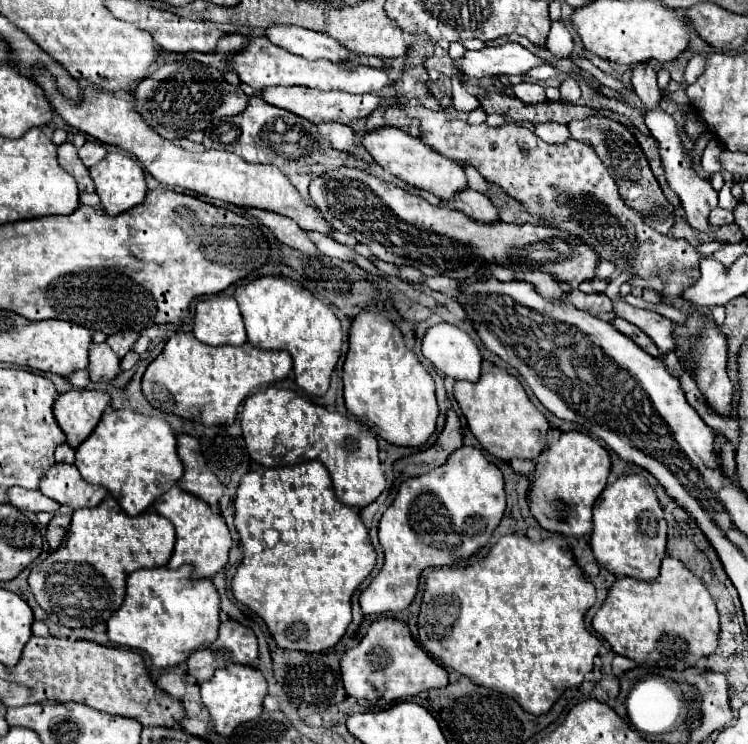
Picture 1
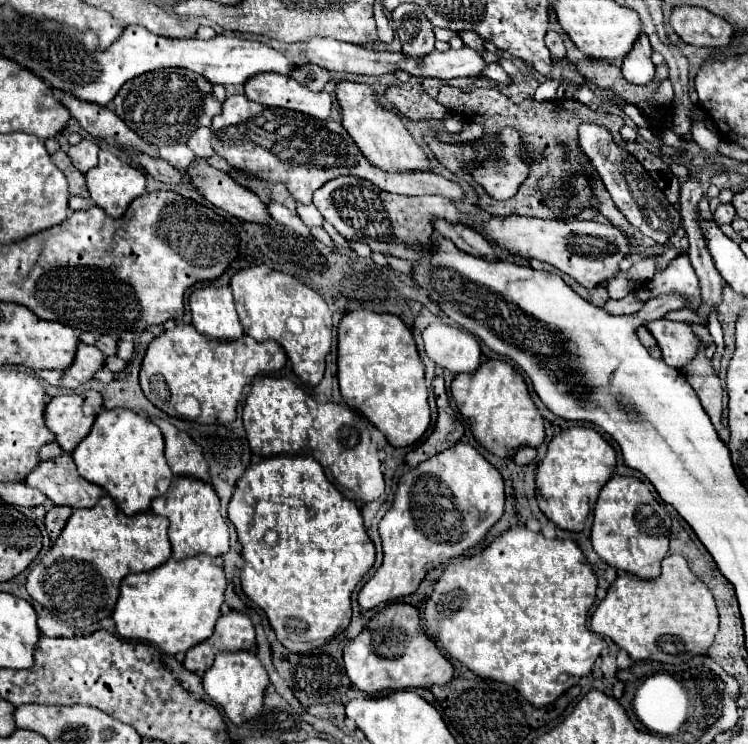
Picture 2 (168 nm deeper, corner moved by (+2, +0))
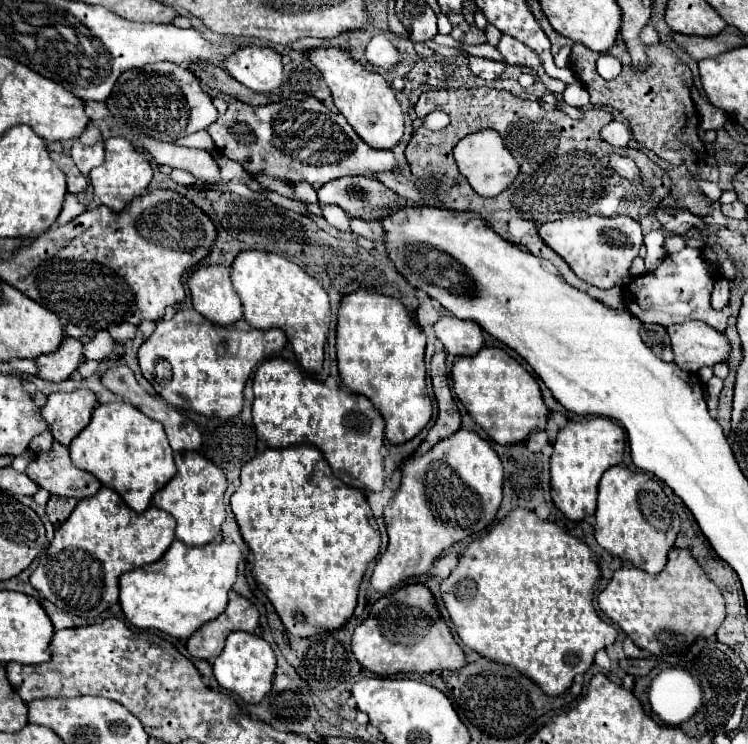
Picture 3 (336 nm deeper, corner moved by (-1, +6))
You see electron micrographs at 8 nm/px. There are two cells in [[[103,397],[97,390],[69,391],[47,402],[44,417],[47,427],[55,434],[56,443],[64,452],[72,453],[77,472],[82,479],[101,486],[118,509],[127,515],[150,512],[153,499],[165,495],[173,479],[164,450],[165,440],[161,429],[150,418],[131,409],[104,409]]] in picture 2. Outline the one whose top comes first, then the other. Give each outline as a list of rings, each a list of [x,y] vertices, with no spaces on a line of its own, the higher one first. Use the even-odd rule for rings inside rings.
[[[97,390],[69,391],[47,402],[44,417],[64,452],[72,453],[89,434],[97,415],[104,410],[103,397]]]
[[[104,409],[97,415],[87,434],[72,451],[82,479],[101,486],[118,509],[127,515],[150,512],[153,499],[165,495],[173,479],[164,450],[161,429],[150,418],[131,409]]]

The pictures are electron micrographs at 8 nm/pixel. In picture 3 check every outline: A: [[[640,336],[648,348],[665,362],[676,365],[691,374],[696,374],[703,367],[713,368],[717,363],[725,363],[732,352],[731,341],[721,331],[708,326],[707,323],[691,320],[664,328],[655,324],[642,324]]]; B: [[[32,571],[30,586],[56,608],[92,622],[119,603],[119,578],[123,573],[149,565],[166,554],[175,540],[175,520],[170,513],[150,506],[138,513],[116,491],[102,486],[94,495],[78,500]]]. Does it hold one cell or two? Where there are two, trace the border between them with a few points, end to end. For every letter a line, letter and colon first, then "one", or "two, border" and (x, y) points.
A: two, border (667, 328), (666, 332), (670, 339), (674, 361)
B: one

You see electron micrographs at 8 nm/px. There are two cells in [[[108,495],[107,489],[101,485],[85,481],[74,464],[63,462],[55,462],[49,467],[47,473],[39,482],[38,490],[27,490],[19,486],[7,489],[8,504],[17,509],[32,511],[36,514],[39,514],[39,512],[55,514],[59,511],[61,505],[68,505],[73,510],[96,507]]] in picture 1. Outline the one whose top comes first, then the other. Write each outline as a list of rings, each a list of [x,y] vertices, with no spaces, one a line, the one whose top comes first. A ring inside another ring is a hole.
[[[55,462],[49,467],[39,482],[38,490],[73,510],[96,507],[109,495],[101,485],[85,481],[74,464],[63,462]]]
[[[19,486],[7,489],[7,498],[8,504],[13,505],[13,507],[23,511],[32,511],[36,514],[39,512],[55,514],[61,507],[61,504],[39,490],[27,490]]]

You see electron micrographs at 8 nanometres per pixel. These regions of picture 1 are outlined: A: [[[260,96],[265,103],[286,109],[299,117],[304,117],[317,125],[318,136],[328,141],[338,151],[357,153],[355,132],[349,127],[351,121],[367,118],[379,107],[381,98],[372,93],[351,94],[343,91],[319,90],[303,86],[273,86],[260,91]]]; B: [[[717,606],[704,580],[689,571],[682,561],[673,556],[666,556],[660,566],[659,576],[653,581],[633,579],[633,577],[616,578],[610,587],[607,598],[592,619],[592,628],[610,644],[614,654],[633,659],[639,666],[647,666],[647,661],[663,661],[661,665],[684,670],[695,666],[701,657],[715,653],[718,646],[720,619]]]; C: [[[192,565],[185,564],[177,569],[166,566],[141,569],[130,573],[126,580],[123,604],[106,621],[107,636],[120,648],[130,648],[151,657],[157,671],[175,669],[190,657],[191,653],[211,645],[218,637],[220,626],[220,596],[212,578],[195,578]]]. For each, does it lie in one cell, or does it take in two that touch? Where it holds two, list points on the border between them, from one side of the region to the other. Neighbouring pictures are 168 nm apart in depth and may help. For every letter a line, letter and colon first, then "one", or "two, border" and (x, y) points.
A: two, border (316, 124), (318, 122), (331, 121), (346, 124)
B: one
C: one

